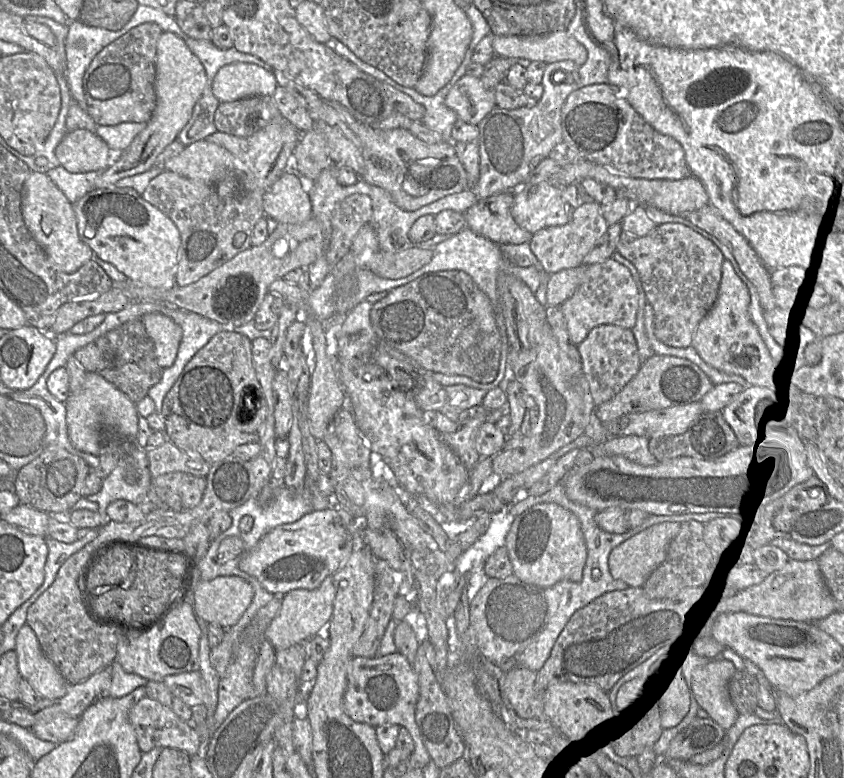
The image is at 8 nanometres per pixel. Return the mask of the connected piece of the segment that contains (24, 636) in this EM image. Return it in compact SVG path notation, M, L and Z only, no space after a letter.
M26 623L16 636L15 652L22 679L27 680L42 698L58 699L66 694L69 684L44 655L34 631Z

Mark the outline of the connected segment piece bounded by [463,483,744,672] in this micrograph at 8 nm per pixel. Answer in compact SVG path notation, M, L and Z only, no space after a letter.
M558 483L539 496L529 495L518 498L509 505L508 513L518 516L540 503L555 503L572 512L579 520L585 539L587 558L579 582L561 581L541 588L521 581L515 575L504 579L488 578L479 589L469 607L469 628L463 637L474 652L478 651L491 663L507 672L515 667L524 667L537 672L545 663L553 644L575 611L586 606L600 595L623 590L629 587L621 580L613 578L608 569L610 552L619 544L646 528L664 522L681 523L697 521L704 523L714 518L726 521L742 520L744 513L690 513L681 515L649 515L641 524L621 534L603 531L595 522L598 513L595 509L580 505L570 500L562 483Z

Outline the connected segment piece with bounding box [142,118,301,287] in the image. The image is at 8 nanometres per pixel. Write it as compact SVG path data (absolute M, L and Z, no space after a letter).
M285 118L277 119L251 136L239 137L216 131L206 140L217 144L232 154L231 166L213 183L190 179L170 171L163 171L151 180L142 197L162 211L176 225L180 234L178 264L175 275L176 286L192 284L251 246L251 235L255 224L264 215L263 196L279 179L291 163L292 153L301 133Z

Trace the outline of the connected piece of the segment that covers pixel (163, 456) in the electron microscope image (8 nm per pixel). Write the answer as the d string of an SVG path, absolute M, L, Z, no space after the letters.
M166 440L161 446L146 449L151 477L170 472L184 472L206 477L211 465L198 453L184 451Z

